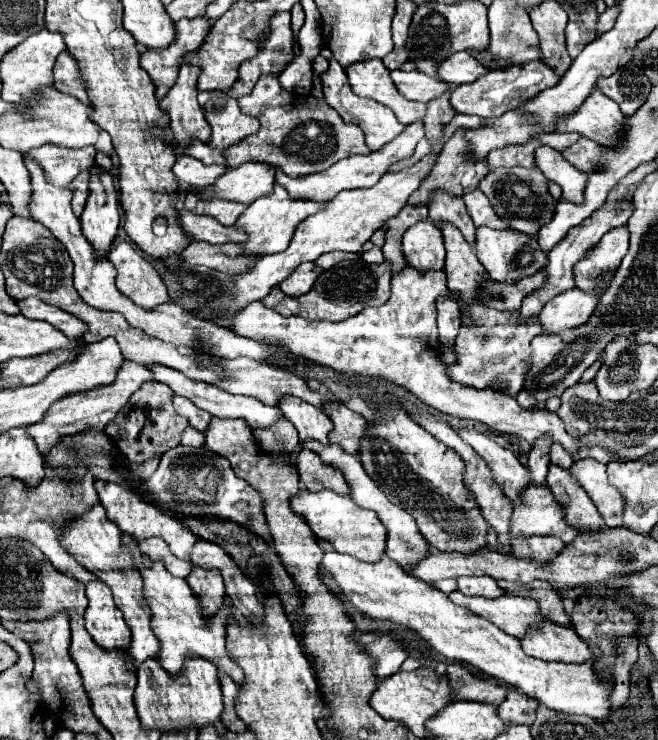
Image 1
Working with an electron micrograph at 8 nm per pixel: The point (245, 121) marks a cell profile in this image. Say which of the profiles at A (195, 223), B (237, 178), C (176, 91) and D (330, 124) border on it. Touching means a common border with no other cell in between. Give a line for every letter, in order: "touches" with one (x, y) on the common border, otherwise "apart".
A: apart
B: apart
C: touches (204, 116)
D: touches (247, 115)

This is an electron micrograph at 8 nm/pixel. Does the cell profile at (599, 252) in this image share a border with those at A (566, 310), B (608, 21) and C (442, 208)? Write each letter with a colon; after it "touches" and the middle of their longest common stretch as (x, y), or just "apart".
A: touches (584, 289)
B: apart
C: apart

